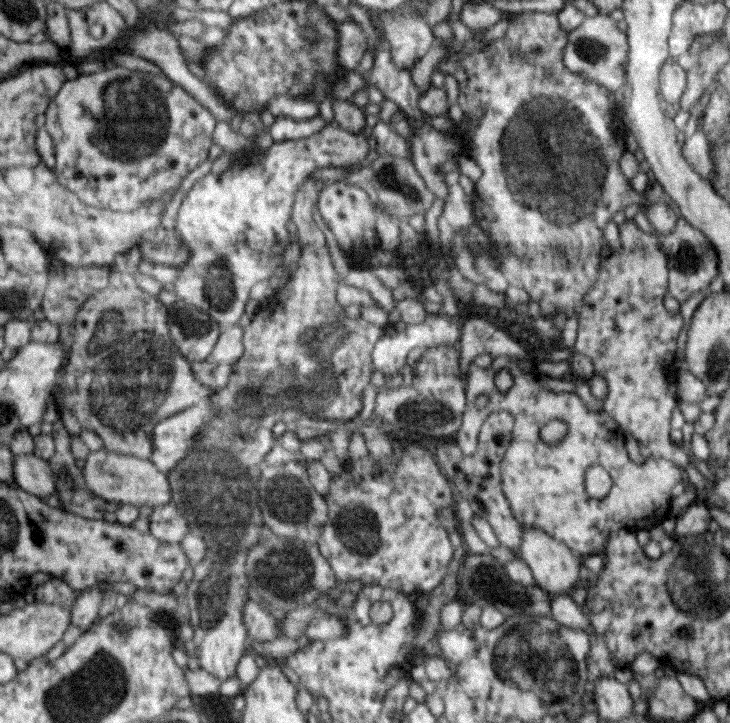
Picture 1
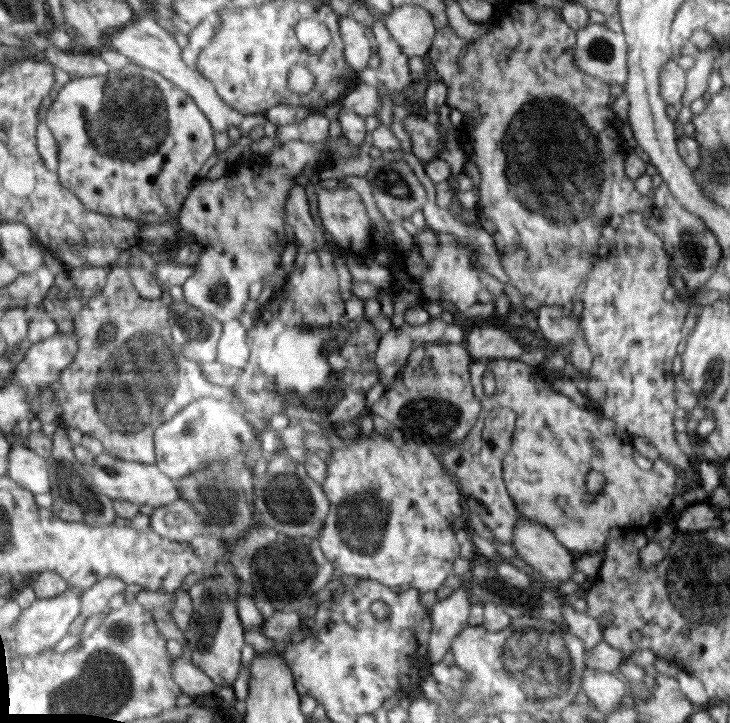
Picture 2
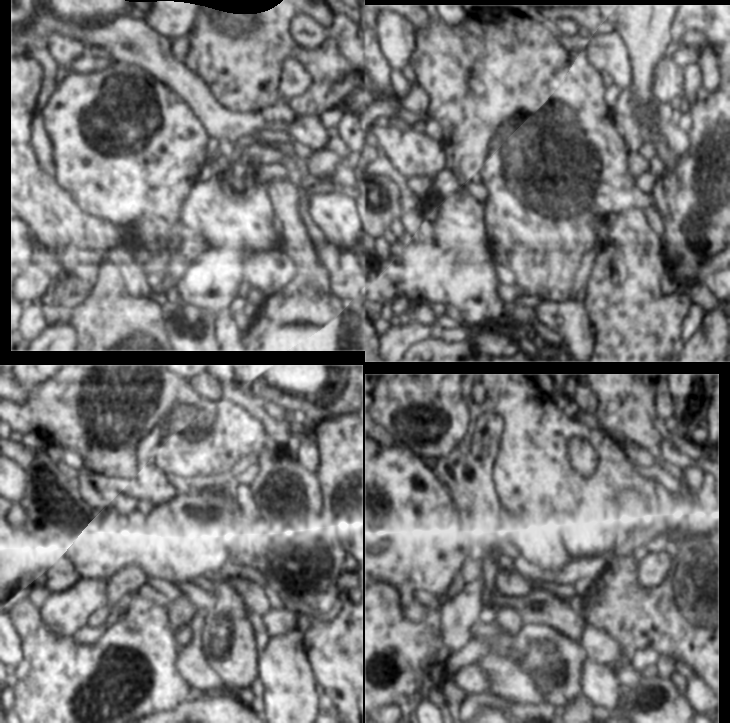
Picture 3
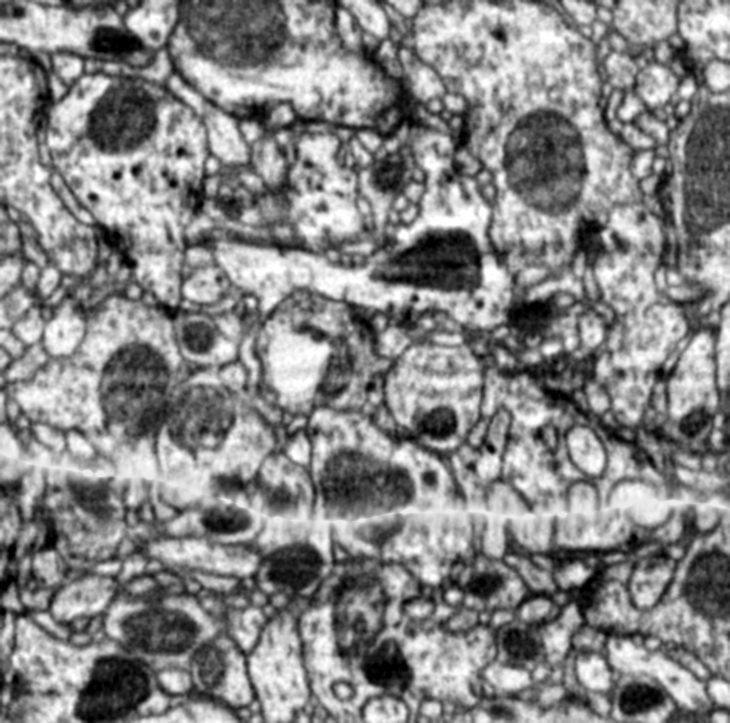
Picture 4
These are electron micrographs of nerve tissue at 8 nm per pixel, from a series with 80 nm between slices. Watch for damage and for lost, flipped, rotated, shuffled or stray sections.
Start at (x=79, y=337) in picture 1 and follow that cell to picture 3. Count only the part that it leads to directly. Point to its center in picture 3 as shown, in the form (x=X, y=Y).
(x=112, y=391)

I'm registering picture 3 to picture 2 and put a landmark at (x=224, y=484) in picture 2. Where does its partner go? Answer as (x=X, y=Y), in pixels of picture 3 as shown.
(x=221, y=479)

